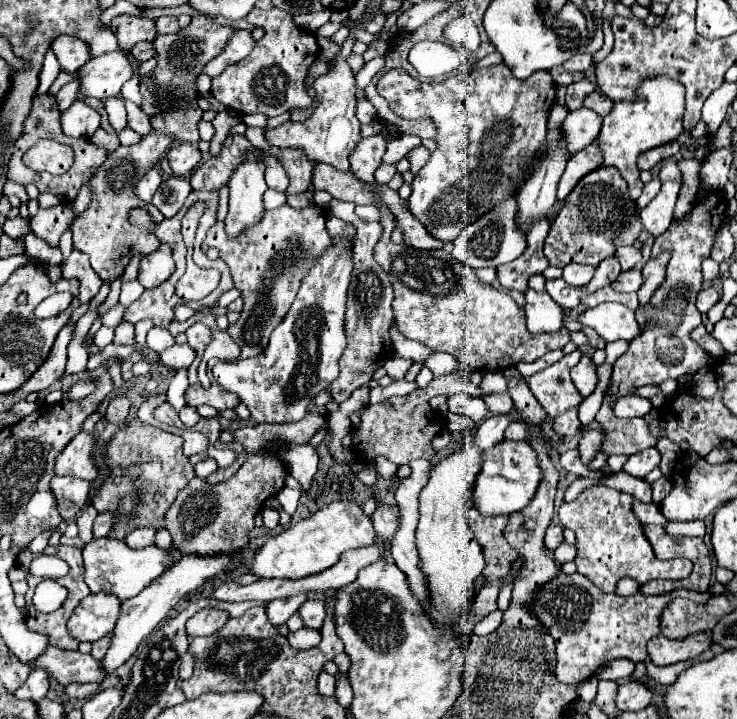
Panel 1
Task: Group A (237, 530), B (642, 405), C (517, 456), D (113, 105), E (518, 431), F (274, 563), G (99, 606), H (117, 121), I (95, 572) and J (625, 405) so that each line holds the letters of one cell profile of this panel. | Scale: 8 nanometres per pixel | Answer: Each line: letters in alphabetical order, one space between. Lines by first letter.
A
B J
C
D H
E
F
G
I

